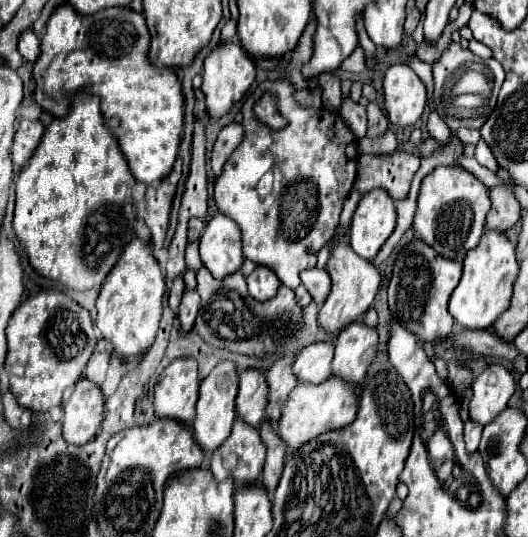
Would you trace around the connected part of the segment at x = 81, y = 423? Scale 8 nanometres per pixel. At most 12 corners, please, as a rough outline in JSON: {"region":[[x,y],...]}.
{"region":[[79,379],[65,405],[63,437],[89,443],[105,417],[101,387]]}

